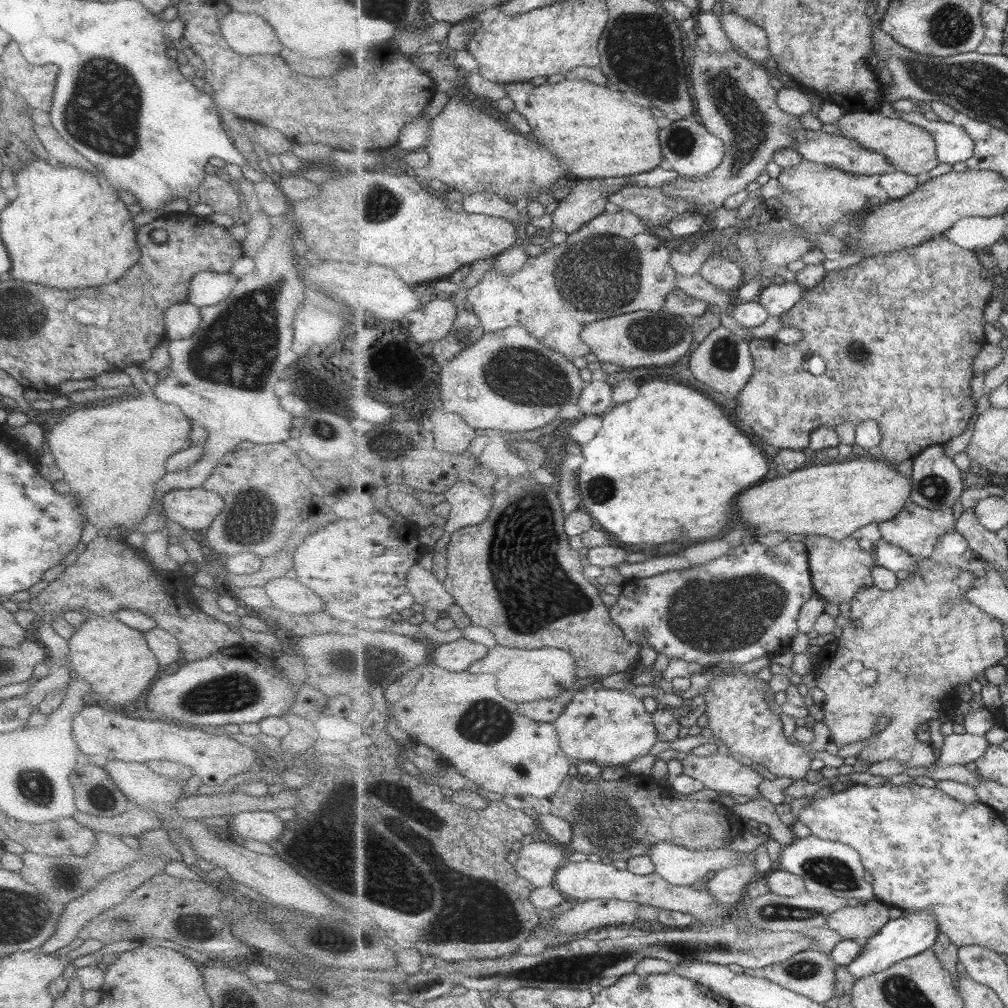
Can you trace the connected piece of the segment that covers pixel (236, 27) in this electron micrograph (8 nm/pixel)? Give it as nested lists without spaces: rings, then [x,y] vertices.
[[[228,12],[222,19],[218,20],[218,29],[227,46],[237,54],[277,54],[280,50],[278,55],[283,58],[281,52],[287,50],[283,44],[279,44],[279,42],[281,43],[278,37],[279,34],[276,32],[275,36],[275,32],[271,30],[271,26],[263,18],[259,18],[255,14]]]

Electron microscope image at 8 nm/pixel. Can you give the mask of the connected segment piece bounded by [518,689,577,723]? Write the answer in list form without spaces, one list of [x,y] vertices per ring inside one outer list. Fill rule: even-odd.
[[[575,689],[563,692],[555,699],[534,701],[531,703],[519,703],[519,710],[523,715],[533,718],[539,722],[555,723],[571,704],[577,691]]]

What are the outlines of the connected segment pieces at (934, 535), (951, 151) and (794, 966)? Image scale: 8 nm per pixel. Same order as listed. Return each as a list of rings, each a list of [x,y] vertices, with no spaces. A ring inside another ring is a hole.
[[[907,502],[901,509],[901,512],[891,520],[878,524],[881,538],[885,542],[901,548],[913,558],[936,558],[937,543],[950,530],[956,530],[957,521],[951,508],[942,508],[941,510],[931,510],[920,504]]]
[[[919,111],[905,114],[903,118],[911,124],[923,127],[925,131],[931,132],[938,148],[939,162],[953,165],[957,162],[966,162],[974,155],[975,140],[971,139],[961,124],[927,120],[923,116],[923,112]]]
[[[815,948],[798,952],[795,956],[785,960],[785,962],[766,966],[758,973],[783,988],[806,996],[813,1002],[822,1003],[833,998],[833,984],[839,984],[835,981],[834,965],[830,955]]]

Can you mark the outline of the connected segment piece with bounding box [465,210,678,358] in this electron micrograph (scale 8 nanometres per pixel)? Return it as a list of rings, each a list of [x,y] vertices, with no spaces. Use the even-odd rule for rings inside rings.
[[[618,211],[615,214],[603,214],[598,218],[591,219],[581,230],[572,235],[568,235],[566,240],[560,245],[546,249],[544,253],[536,257],[529,257],[526,265],[516,273],[503,275],[500,270],[491,268],[484,273],[481,281],[473,288],[469,289],[465,305],[469,306],[480,318],[481,324],[487,333],[505,330],[513,326],[522,326],[528,330],[535,338],[539,339],[545,346],[551,347],[553,350],[559,351],[567,356],[585,356],[591,353],[591,347],[583,342],[582,330],[585,325],[590,322],[619,316],[635,311],[660,311],[666,305],[666,296],[678,286],[678,273],[672,265],[672,253],[663,245],[664,240],[657,237],[653,232],[649,231],[646,223],[638,215],[630,211]]]

